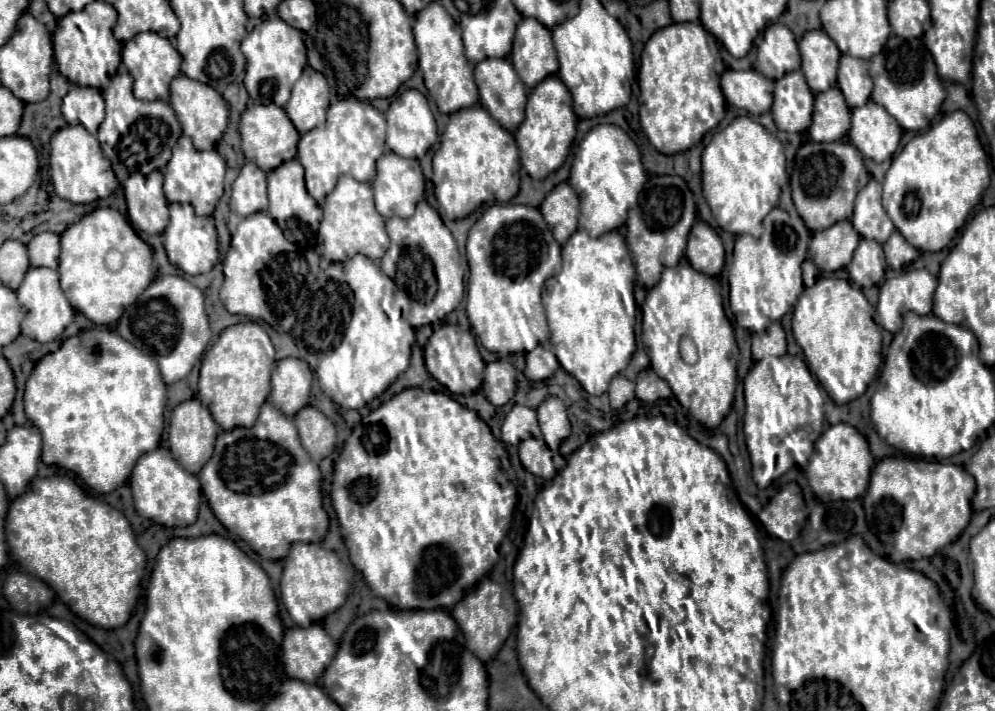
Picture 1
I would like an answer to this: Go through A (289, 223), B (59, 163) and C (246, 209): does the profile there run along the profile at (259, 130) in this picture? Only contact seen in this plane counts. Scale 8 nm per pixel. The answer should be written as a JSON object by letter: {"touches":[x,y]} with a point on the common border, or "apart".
{"A":{"touches":[281,164]},"B":"apart","C":{"touches":[257,165]}}

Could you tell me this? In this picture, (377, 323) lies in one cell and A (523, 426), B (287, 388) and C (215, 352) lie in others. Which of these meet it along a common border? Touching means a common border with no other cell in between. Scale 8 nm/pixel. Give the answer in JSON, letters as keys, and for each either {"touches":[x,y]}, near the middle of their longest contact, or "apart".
{"A":"apart","B":{"touches":[308,363]},"C":"apart"}

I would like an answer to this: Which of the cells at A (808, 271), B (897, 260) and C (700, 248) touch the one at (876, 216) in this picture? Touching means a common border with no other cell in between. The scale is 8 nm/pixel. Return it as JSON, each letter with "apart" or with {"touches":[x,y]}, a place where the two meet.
{"A":"apart","B":{"touches":[889,236]},"C":"apart"}

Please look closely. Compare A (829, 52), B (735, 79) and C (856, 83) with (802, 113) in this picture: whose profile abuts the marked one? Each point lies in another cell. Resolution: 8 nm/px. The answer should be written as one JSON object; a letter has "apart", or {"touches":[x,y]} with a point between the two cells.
{"A":{"touches":[807,82]},"B":{"touches":[772,96]},"C":"apart"}

